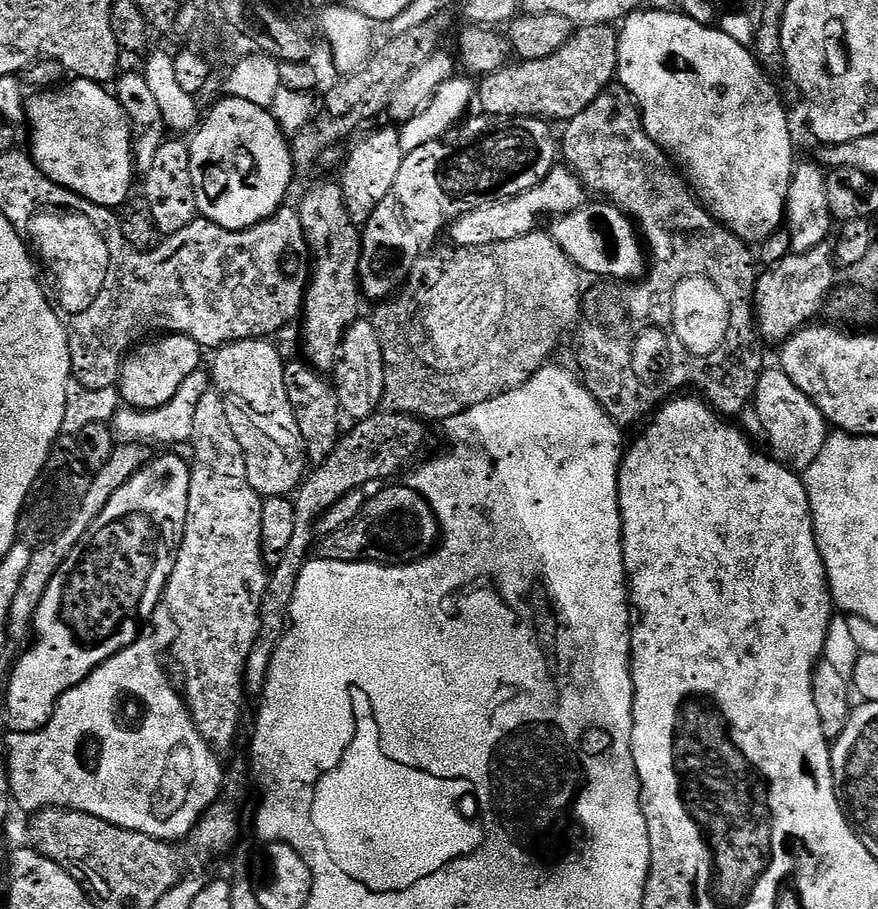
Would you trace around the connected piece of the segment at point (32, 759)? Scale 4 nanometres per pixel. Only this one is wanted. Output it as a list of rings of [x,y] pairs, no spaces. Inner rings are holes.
[[[171,631],[156,632],[153,636],[142,634],[128,648],[122,649],[116,656],[112,656],[104,664],[95,668],[85,680],[78,686],[74,686],[66,694],[62,694],[60,701],[56,703],[54,714],[50,722],[37,732],[12,732],[8,736],[8,769],[10,770],[10,786],[12,787],[11,799],[20,803],[20,808],[27,814],[41,812],[43,808],[69,808],[82,814],[90,814],[102,818],[119,828],[141,832],[147,836],[153,836],[156,840],[167,840],[169,842],[180,842],[184,835],[191,833],[199,824],[201,816],[207,812],[211,804],[221,799],[222,792],[216,787],[223,780],[226,780],[226,772],[220,769],[220,764],[216,761],[217,753],[213,751],[207,740],[205,740],[199,729],[196,728],[195,721],[192,720],[192,713],[188,710],[188,705],[184,703],[184,697],[174,685],[168,681],[168,676],[164,673],[164,664],[160,661],[160,648],[171,649],[174,636]],[[123,696],[133,696],[136,700],[141,700],[145,704],[144,721],[138,726],[126,726],[120,724],[116,717],[116,707],[120,704]]]

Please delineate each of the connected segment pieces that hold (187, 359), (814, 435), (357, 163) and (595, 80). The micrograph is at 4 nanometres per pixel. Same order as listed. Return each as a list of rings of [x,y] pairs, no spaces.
[[[164,334],[133,347],[120,369],[118,389],[123,403],[129,408],[157,408],[170,402],[170,398],[178,394],[182,382],[201,367],[200,355],[200,345],[189,336],[179,334]]]
[[[772,366],[760,375],[760,381],[756,387],[754,408],[760,415],[760,424],[768,435],[768,444],[771,455],[781,464],[791,468],[797,474],[803,474],[805,470],[818,458],[824,441],[830,435],[829,425],[824,415],[818,410],[818,406],[779,367]]]
[[[373,127],[368,130],[373,130],[373,132],[365,131],[363,133],[364,140],[357,142],[352,157],[349,160],[347,157],[342,164],[344,177],[339,177],[338,183],[344,192],[346,210],[352,221],[358,226],[368,223],[374,210],[378,210],[382,198],[386,198],[386,194],[390,194],[394,182],[398,182],[398,170],[402,170],[402,162],[406,154],[400,145],[400,133],[395,127],[388,127],[390,128]]]
[[[585,24],[550,58],[509,62],[479,81],[474,100],[488,116],[538,116],[549,121],[572,120],[617,79],[620,37],[611,24]]]

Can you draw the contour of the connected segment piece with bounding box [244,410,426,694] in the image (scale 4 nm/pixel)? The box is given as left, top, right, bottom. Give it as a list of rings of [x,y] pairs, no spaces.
[[[380,410],[375,416],[357,420],[351,426],[353,428],[349,432],[347,429],[334,446],[334,454],[330,454],[326,462],[315,465],[305,475],[300,487],[294,493],[296,506],[294,534],[290,537],[290,546],[286,546],[286,554],[282,562],[278,562],[278,566],[271,569],[268,589],[260,611],[260,630],[263,635],[250,650],[250,658],[246,662],[244,683],[249,693],[263,693],[264,683],[268,680],[272,653],[276,651],[276,646],[280,643],[280,638],[284,635],[290,620],[292,599],[294,590],[298,586],[300,572],[314,552],[315,523],[320,519],[320,515],[347,492],[359,492],[365,487],[363,484],[368,484],[371,480],[384,480],[387,476],[394,475],[399,468],[407,469],[408,460],[415,461],[417,459],[415,456],[424,448],[426,424],[423,419],[415,416]]]

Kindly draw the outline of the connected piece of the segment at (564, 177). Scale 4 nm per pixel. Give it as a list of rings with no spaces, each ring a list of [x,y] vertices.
[[[557,166],[544,180],[536,180],[531,186],[525,187],[517,196],[505,200],[487,200],[482,206],[474,206],[474,210],[464,212],[456,220],[451,221],[446,229],[451,243],[458,248],[466,246],[494,246],[494,242],[510,242],[510,238],[518,238],[527,232],[537,231],[543,216],[555,218],[564,216],[583,208],[586,203],[584,188],[586,184],[577,173],[567,166]]]

